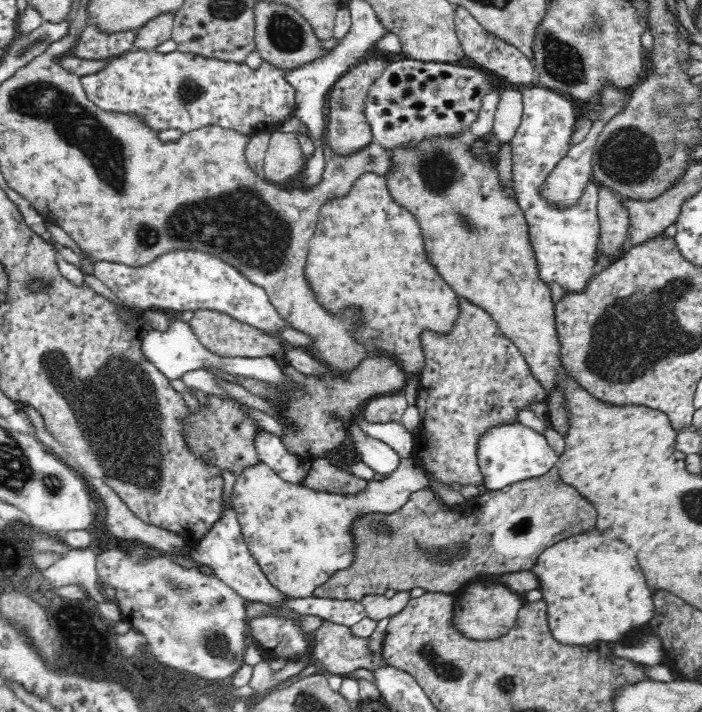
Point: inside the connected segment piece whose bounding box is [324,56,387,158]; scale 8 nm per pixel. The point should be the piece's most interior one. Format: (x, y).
(349, 133)

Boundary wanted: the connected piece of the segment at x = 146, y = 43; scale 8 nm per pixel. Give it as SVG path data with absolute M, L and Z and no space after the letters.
M163 12L151 18L139 29L137 41L134 46L140 50L153 50L159 44L171 39L174 28L175 13Z

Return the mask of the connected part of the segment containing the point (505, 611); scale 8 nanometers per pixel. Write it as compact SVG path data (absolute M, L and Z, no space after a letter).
M489 577L472 582L457 599L457 610L454 613L457 628L474 640L500 638L513 628L519 611L524 607L525 601L512 595L509 590L501 586L491 586L490 582L493 580L494 577Z

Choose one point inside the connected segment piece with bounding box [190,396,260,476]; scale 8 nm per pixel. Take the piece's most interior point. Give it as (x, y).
(227, 433)

